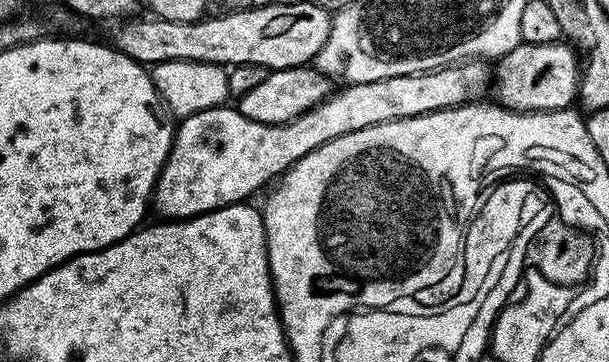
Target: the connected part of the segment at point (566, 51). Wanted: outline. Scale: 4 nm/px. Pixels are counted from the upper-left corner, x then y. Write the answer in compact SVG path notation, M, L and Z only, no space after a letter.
M520 42L515 46L514 49L511 49L509 53L496 61L495 72L499 77L495 84L495 92L497 88L497 97L495 97L496 103L500 105L500 107L509 109L510 112L559 112L568 109L570 105L572 105L569 103L571 103L572 100L574 103L574 101L576 101L579 96L579 85L581 82L581 74L579 71L579 56L578 53L574 51L574 49L570 47L568 43L565 42L558 42L555 44L527 44Z

